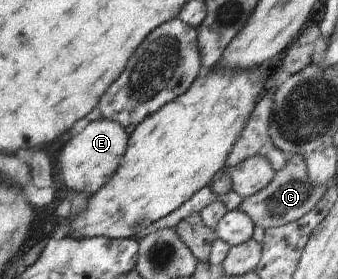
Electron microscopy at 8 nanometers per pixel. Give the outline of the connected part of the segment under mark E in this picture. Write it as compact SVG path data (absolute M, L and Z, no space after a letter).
M104 118L91 121L85 129L73 135L58 155L58 173L71 192L93 196L116 172L128 146L129 136L119 123Z

